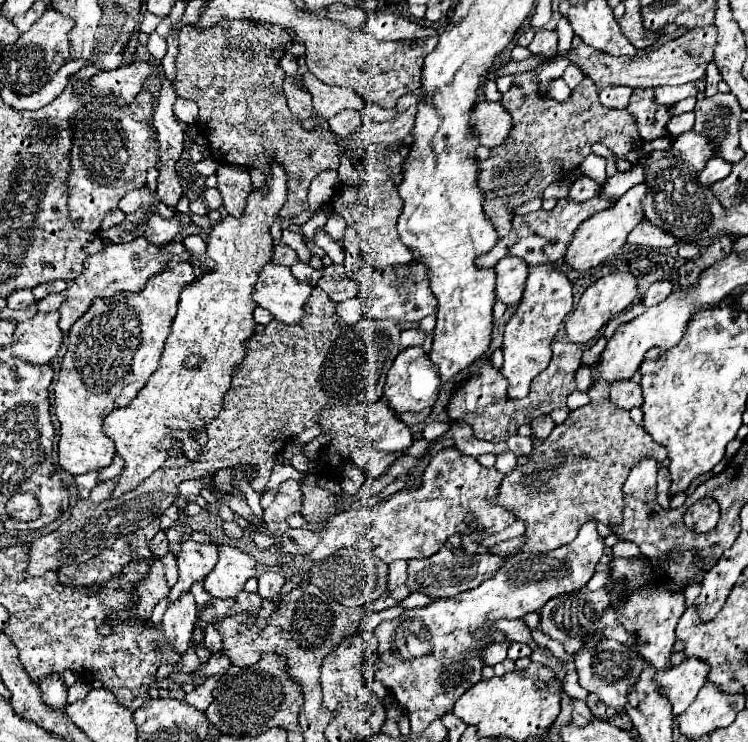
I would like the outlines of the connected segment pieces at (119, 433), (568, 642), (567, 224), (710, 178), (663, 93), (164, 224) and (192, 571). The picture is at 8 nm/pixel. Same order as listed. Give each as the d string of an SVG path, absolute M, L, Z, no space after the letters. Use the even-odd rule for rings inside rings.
M272 163L272 175L266 179L264 193L250 193L244 215L238 219L226 217L210 231L206 253L216 265L212 271L200 275L182 289L178 313L164 343L158 369L130 405L114 409L104 419L104 433L116 443L118 457L124 461L112 499L136 489L146 477L158 471L166 459L184 455L182 439L174 435L176 429L196 439L194 433L204 431L206 421L212 421L218 415L222 397L230 389L234 367L244 357L242 343L254 333L256 321L252 313L256 309L256 301L252 299L252 293L258 273L270 261L270 225L284 203L286 175L280 165ZM190 355L200 357L200 363L192 369L186 367L186 359ZM162 439L172 439L172 447L168 451L160 451L156 447Z
M578 589L574 593L550 599L540 609L540 629L550 639L560 641L568 655L574 655L582 649L592 649L606 639L602 625L602 613L606 607L608 607L608 589L598 589L594 593L588 589Z
M592 197L590 201L582 201L582 203L558 201L552 211L540 209L540 211L534 211L534 213L528 213L528 215L516 215L514 221L512 221L512 231L506 237L498 239L498 243L488 253L478 255L476 257L476 265L478 265L478 269L488 269L488 267L494 267L506 255L520 257L520 259L524 259L530 265L554 263L554 261L564 257L566 247L570 243L570 237L574 237L576 229L586 219L590 219L592 215L608 209L608 205L612 205L612 203L610 201L602 201L600 197Z
M712 157L712 159L708 159L706 167L698 173L698 179L700 179L702 185L708 187L708 185L712 185L714 181L724 179L724 177L730 173L730 169L732 169L732 165L730 165L728 161L722 161L720 157Z
M704 77L696 83L686 83L686 85L680 85L680 87L656 87L654 89L654 103L658 105L672 105L672 103L678 103L690 95L698 95L700 91L704 91Z
M152 215L148 219L148 229L142 233L144 239L148 239L150 243L154 241L154 245L166 245L170 243L176 233L180 231L180 219L178 217L172 217L172 219L162 219L160 215Z
M192 539L182 543L182 549L178 553L178 583L170 589L168 603L176 603L184 593L190 591L190 587L196 581L202 581L216 565L218 553L216 545L210 543L196 543Z

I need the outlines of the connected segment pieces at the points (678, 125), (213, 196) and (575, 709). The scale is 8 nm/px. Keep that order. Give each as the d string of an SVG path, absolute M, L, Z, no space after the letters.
M682 113L682 115L676 115L668 121L666 125L666 131L668 131L668 137L678 137L682 133L688 133L692 131L692 125L694 125L694 115L692 113Z
M206 189L204 191L204 201L208 205L208 209L218 209L222 207L222 195L218 189Z
M572 699L572 723L574 725L586 725L592 719L594 717L592 717L588 705L584 701L580 701L580 699Z

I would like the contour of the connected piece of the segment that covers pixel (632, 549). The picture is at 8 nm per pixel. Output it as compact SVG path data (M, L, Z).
M618 541L612 547L612 551L614 551L614 557L620 557L620 555L622 557L640 557L640 549L630 541Z

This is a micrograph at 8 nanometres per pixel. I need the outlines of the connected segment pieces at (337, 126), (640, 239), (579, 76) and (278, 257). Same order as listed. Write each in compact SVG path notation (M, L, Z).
M340 111L328 123L330 123L330 129L342 139L354 137L358 133L358 129L362 127L362 119L360 119L358 111Z
M642 221L640 225L636 225L630 235L628 235L628 243L630 245L646 245L646 247L670 247L674 245L674 237L670 237L668 233L664 233L662 229L650 225L648 221Z
M568 65L566 71L564 71L564 75L562 75L562 79L568 83L570 89L574 89L584 79L584 73L580 69L576 69L576 65Z
M274 245L274 249L272 249L272 263L292 267L296 261L298 261L298 255L288 245Z

